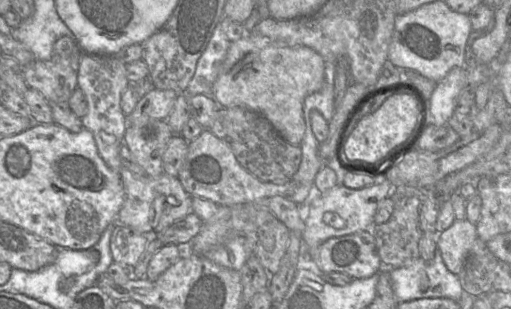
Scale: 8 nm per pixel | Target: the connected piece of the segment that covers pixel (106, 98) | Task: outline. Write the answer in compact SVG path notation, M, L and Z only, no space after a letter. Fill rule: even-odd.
M83 53L77 82L77 87L83 91L88 106L87 114L81 119L83 128L93 134L99 155L106 165L120 174L120 147L127 129L127 119L121 108L121 97L123 91L131 84L126 76L126 64L114 56Z

